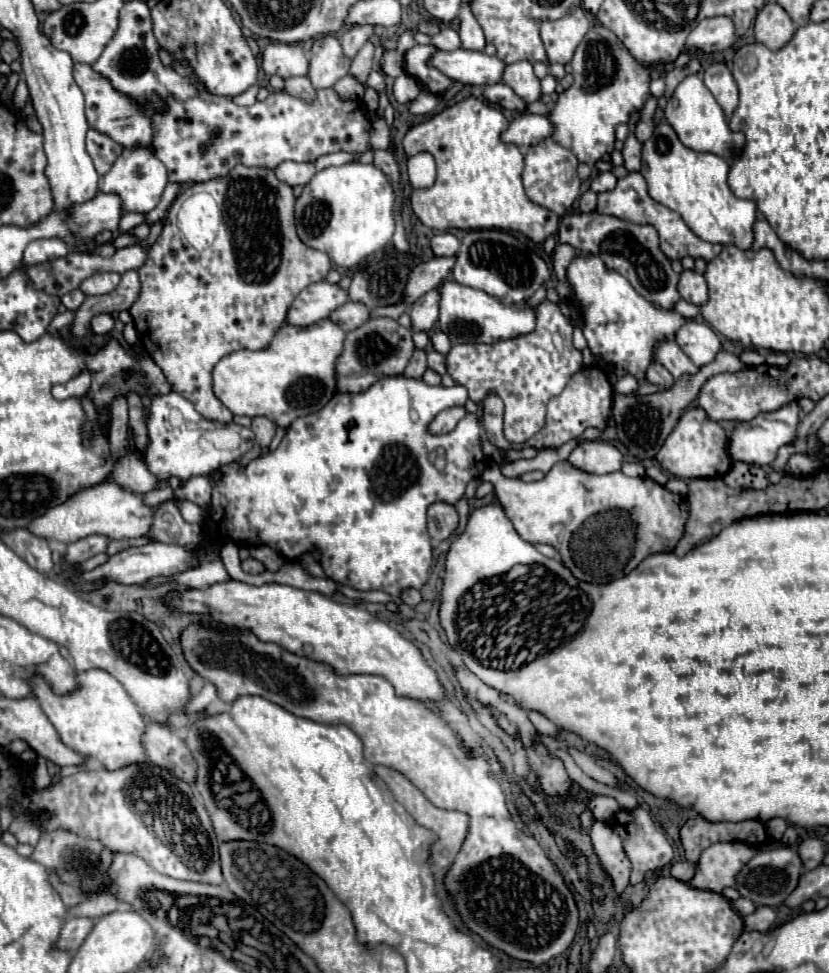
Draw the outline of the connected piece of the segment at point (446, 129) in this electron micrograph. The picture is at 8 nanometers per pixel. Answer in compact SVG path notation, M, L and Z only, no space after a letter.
M467 97L453 107L443 109L441 113L429 117L427 121L411 127L403 139L403 149L407 155L429 151L437 161L437 181L427 189L413 189L411 209L417 219L431 229L501 229L515 231L529 237L533 243L543 245L547 237L557 235L559 217L547 209L531 203L525 195L521 173L523 173L523 155L517 145L503 143L499 139L501 131L507 129L507 119L499 109L489 107L487 103Z

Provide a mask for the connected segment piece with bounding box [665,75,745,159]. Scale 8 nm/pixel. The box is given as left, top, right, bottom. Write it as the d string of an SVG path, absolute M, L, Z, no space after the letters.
M689 75L677 85L673 97L669 99L669 103L665 107L665 119L675 129L681 143L693 151L709 151L709 153L729 159L731 149L733 147L741 149L745 143L743 133L733 133L729 129L719 103L715 101L713 93L705 87L705 83L699 75Z

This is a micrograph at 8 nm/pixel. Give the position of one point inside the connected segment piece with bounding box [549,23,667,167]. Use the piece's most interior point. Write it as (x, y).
(609, 84)

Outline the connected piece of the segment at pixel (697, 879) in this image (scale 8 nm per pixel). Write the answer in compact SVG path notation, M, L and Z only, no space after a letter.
M741 841L715 843L701 853L689 885L695 889L721 893L725 887L733 885L737 869L741 869L741 865L745 865L745 861L753 855L755 849Z

